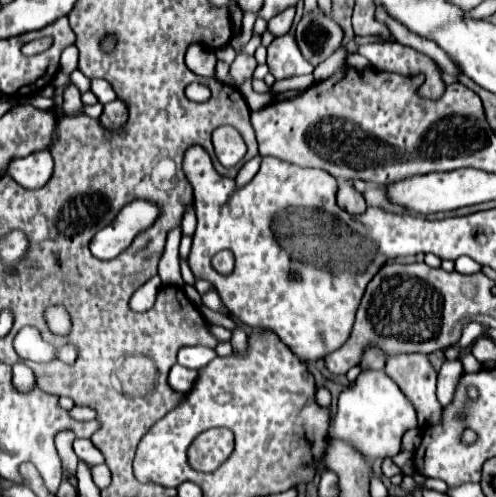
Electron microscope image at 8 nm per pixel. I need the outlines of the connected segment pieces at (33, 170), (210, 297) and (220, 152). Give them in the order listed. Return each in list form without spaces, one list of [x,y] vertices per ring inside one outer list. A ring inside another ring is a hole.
[[[48,150],[16,158],[8,164],[8,174],[24,188],[42,188],[52,176],[52,156]]]
[[[210,290],[210,292],[202,294],[202,304],[208,306],[208,308],[212,308],[212,310],[216,310],[216,312],[228,314],[228,310],[224,308],[224,304],[222,304],[222,300],[220,300],[220,296],[218,296],[216,290]]]
[[[232,126],[216,128],[212,132],[212,144],[214,144],[218,160],[228,168],[236,166],[247,152],[247,146],[241,135]],[[238,143],[240,152],[238,152]]]

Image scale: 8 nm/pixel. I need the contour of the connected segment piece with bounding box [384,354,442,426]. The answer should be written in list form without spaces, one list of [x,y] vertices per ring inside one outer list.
[[[424,354],[390,356],[384,370],[414,406],[420,426],[442,420],[442,406],[436,398],[436,372]]]

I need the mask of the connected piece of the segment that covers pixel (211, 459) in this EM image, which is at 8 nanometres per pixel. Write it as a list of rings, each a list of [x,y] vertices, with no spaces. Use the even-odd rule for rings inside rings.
[[[212,428],[199,434],[188,448],[188,462],[198,472],[216,470],[232,452],[234,436],[226,428]]]

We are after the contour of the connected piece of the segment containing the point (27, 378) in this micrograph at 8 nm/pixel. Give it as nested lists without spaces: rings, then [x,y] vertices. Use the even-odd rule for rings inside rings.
[[[16,362],[12,366],[14,370],[14,384],[20,388],[20,390],[28,390],[30,384],[34,382],[34,372],[24,364],[24,362]]]

